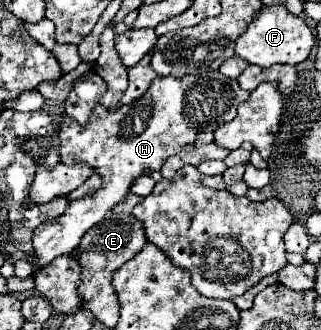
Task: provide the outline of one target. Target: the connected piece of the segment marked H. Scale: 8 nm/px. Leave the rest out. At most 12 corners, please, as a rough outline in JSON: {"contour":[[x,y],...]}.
{"contour":[[221,72],[155,78],[135,102],[63,116],[61,162],[85,162],[99,192],[35,228],[35,270],[231,122],[249,92]]}

